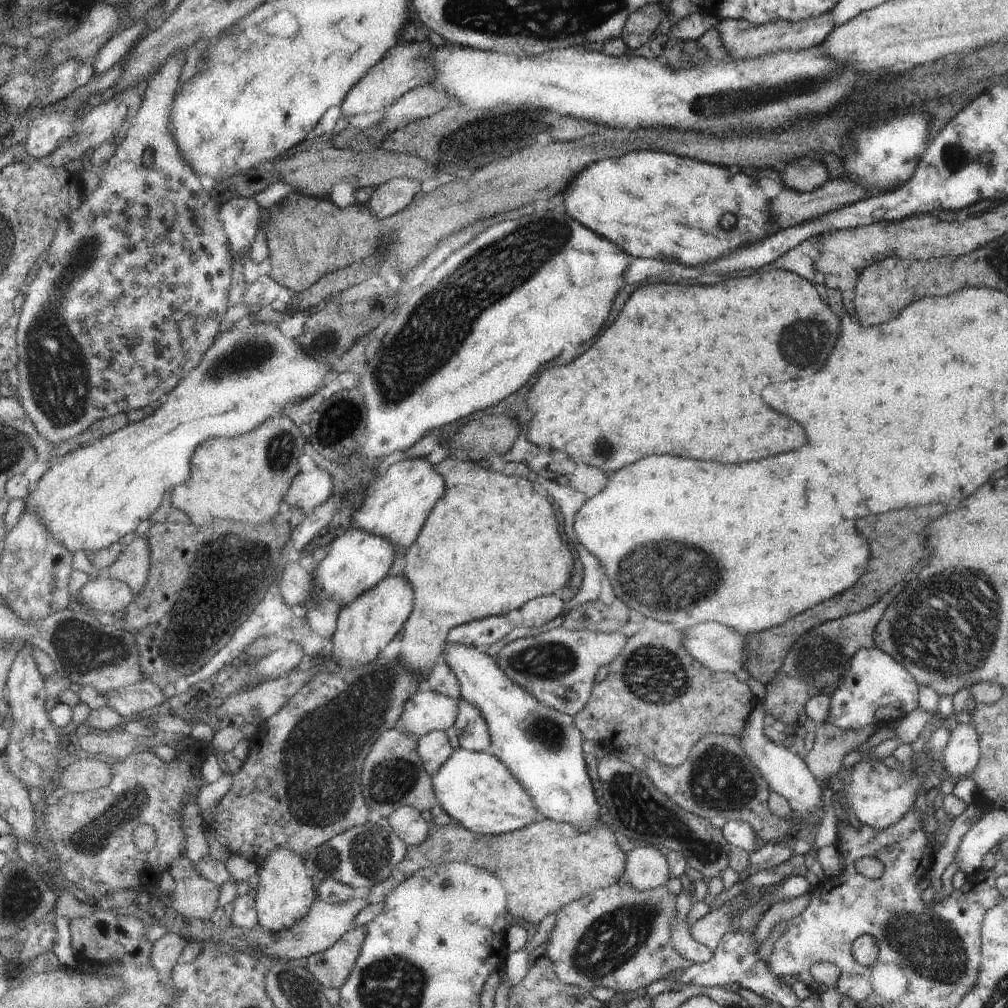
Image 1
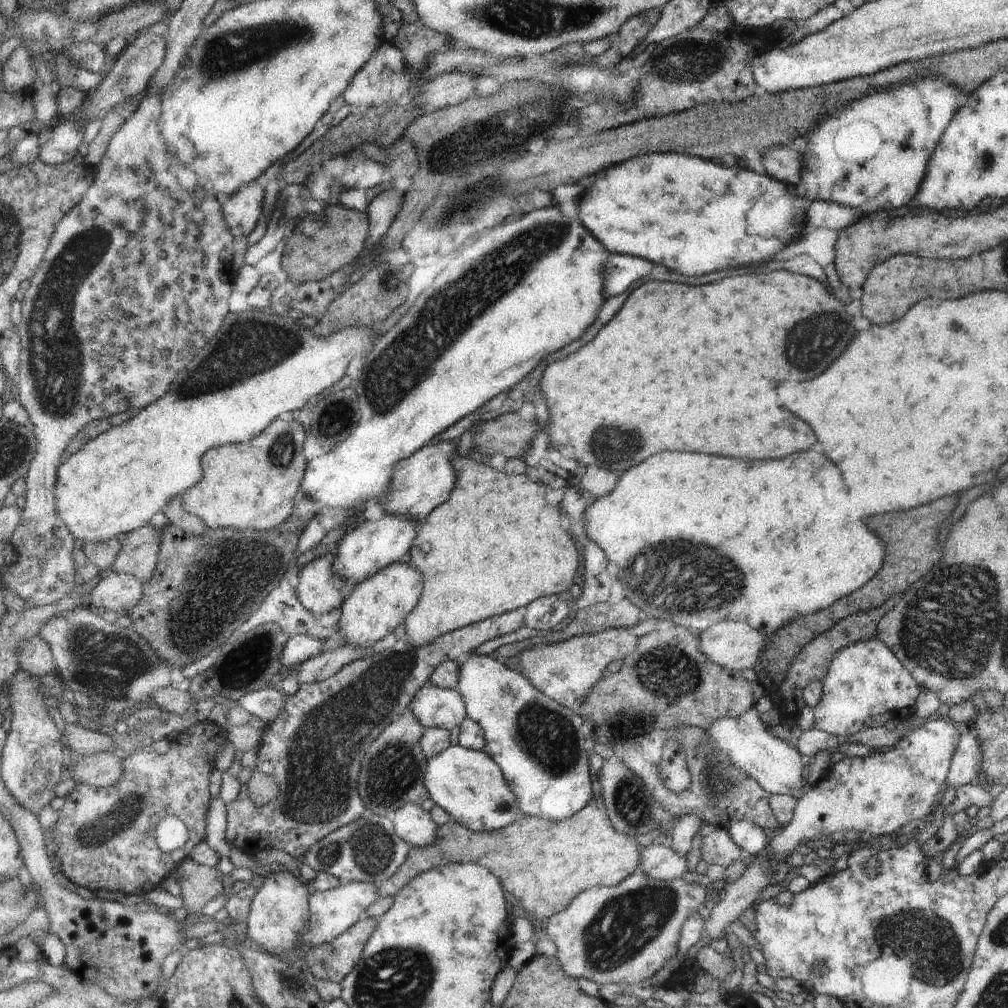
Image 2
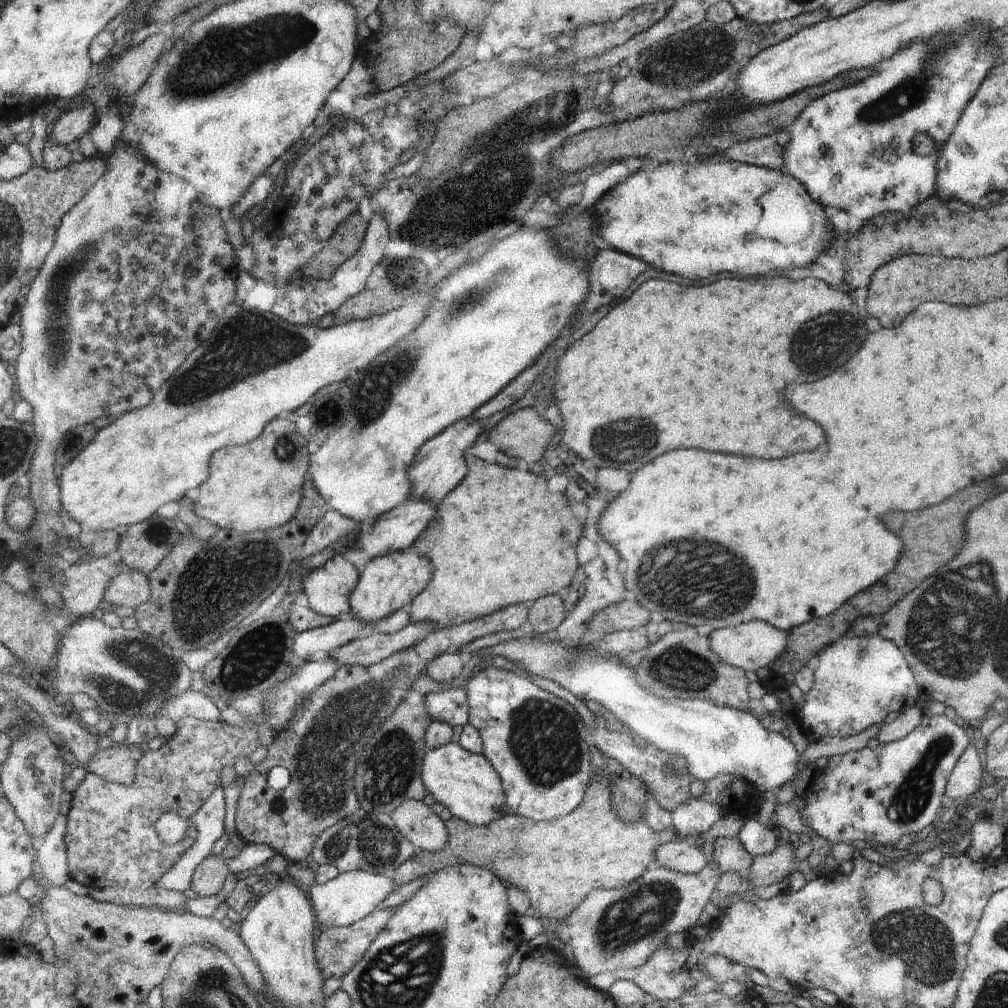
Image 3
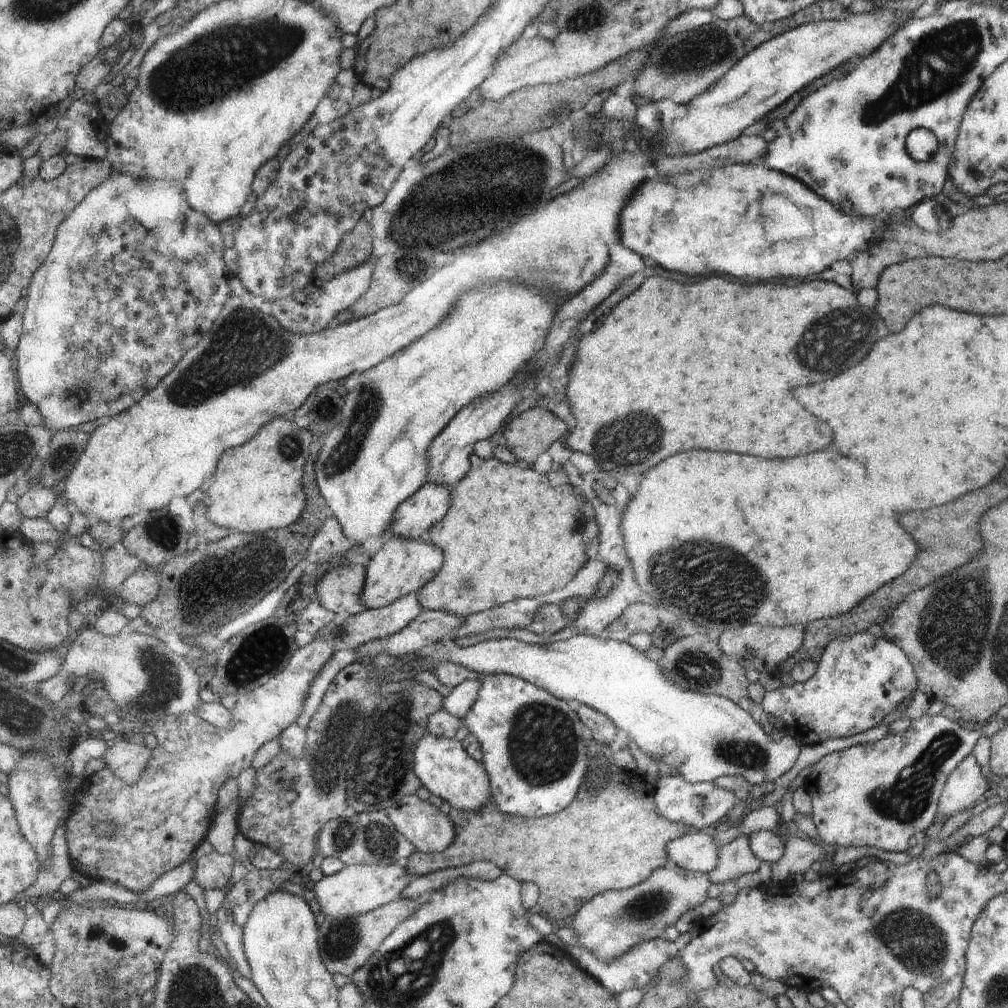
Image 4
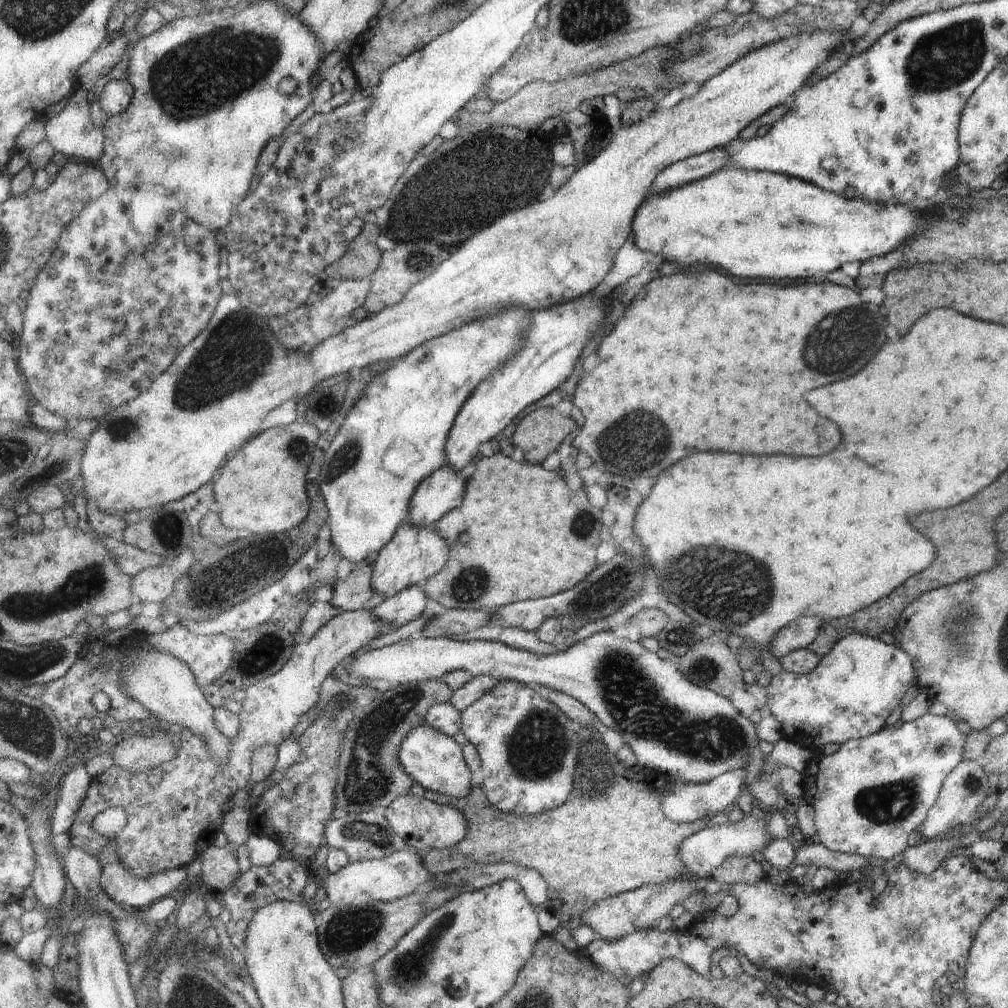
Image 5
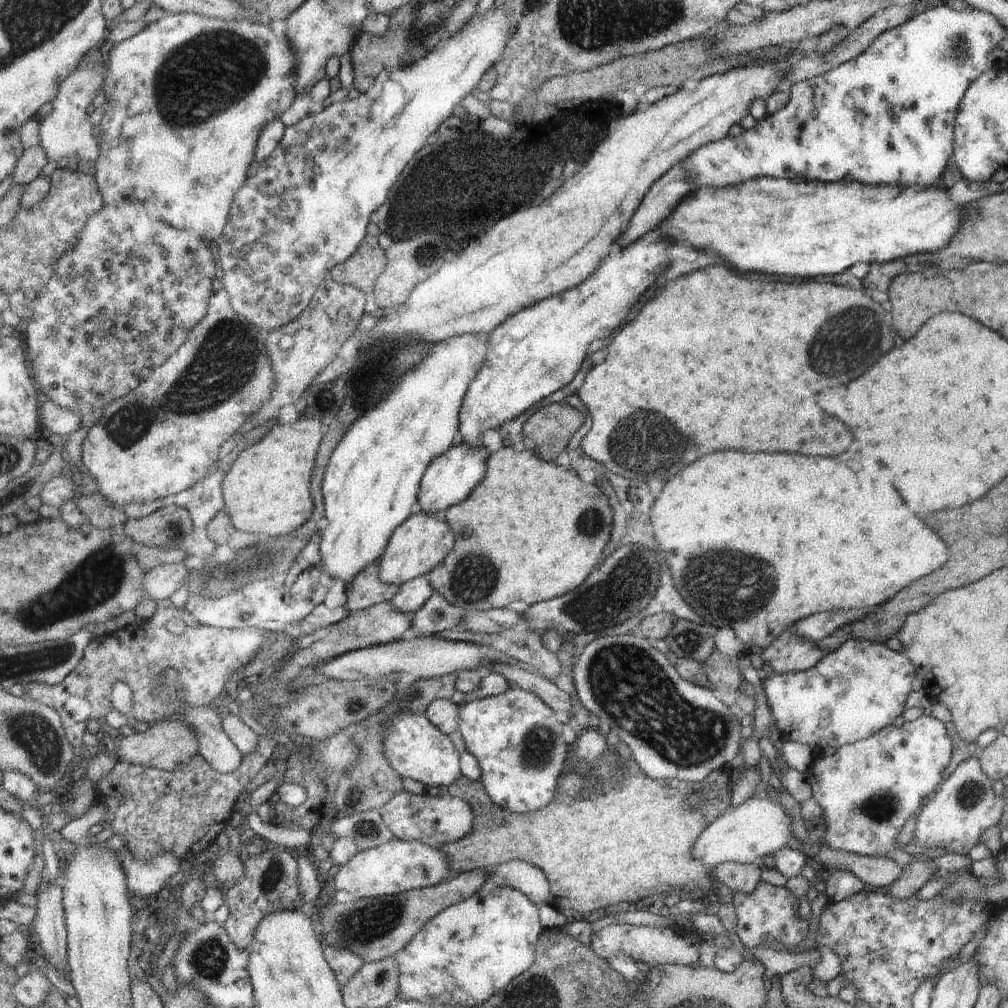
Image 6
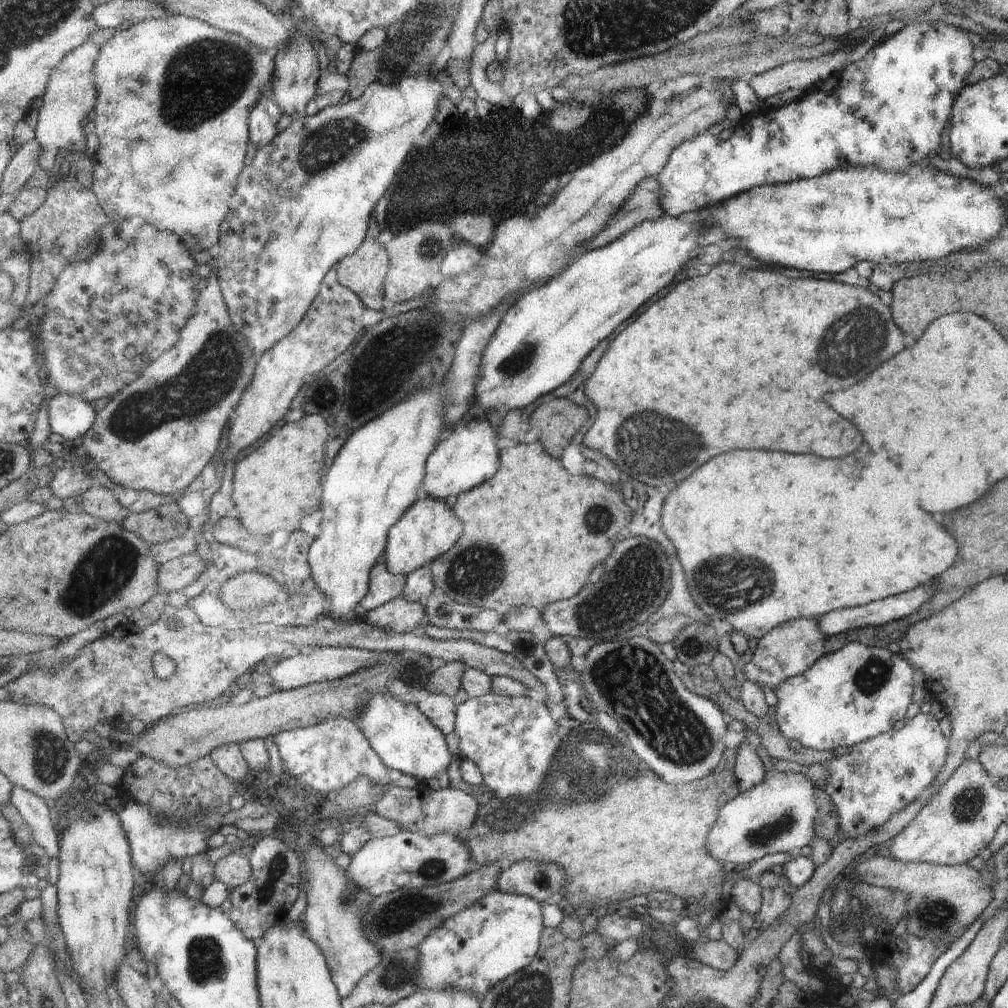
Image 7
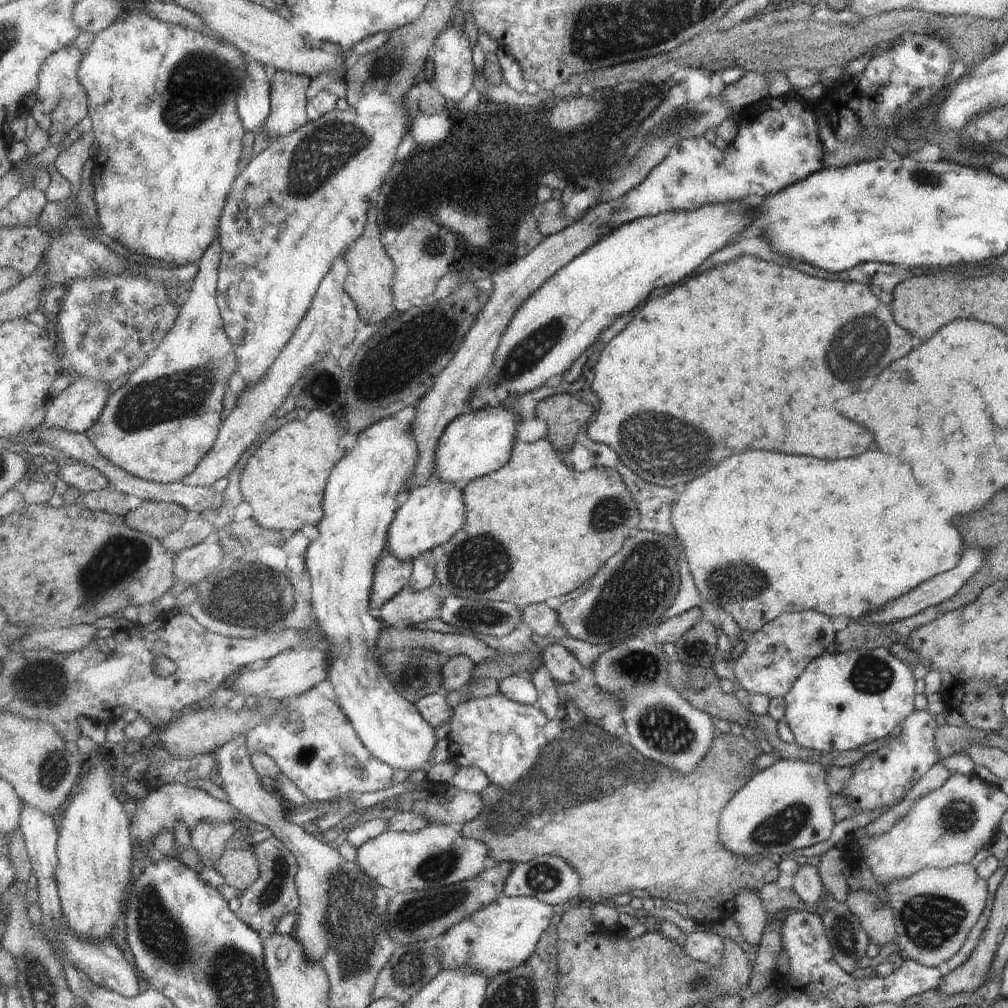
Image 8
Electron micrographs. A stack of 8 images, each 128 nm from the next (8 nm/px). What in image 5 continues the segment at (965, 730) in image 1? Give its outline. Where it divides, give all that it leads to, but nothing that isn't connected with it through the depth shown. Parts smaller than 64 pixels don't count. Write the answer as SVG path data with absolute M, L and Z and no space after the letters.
M971 759L959 761L959 764L943 779L937 800L928 810L926 819L922 822L919 832L929 840L942 836L944 832L952 829L954 826L967 826L967 824L981 817L980 813L977 813L977 808L993 789L987 781L986 773L977 761Z

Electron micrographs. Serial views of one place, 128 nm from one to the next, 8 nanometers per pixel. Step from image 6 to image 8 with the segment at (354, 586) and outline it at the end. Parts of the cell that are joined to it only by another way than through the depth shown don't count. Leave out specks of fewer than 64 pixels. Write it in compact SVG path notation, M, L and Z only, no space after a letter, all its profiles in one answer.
M389 552L384 554L378 561L370 607L381 609L392 598L397 597L403 589L409 587L413 573L413 561L399 560Z

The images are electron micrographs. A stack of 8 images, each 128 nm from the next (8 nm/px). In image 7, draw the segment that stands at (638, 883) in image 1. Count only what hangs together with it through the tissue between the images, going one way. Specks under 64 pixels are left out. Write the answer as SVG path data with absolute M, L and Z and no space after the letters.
M791 767L784 772L775 772L771 778L763 778L757 786L738 793L735 798L727 802L718 814L714 827L707 834L706 850L711 858L719 860L725 867L737 869L748 866L766 854L787 852L809 846L809 842L819 838L813 822L817 816L815 804L815 787L813 782L804 776L803 769Z

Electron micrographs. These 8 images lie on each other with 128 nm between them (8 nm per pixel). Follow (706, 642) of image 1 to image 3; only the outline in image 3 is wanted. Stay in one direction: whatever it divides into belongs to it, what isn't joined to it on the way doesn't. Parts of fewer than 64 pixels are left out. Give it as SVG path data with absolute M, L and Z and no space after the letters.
M747 621L714 629L707 636L708 646L724 663L741 670L757 670L783 652L786 634L763 621Z

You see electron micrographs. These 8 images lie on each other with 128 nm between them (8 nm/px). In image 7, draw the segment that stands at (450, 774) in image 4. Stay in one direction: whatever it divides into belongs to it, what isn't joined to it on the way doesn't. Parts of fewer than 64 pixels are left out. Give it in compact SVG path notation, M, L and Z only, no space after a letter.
M371 694L367 706L359 712L363 732L377 755L391 769L414 776L419 781L429 781L443 772L447 772L454 755L449 752L445 736L417 704L392 694Z

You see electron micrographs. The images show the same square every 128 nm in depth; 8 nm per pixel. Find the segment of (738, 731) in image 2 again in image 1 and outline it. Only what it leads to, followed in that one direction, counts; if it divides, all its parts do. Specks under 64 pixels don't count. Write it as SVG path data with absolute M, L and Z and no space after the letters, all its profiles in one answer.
M759 701L754 706L749 718L747 718L742 734L735 738L740 742L740 747L749 757L751 764L755 765L770 790L787 801L792 810L792 816L796 816L798 819L809 819L810 815L818 809L820 813L822 812L821 789L818 782L807 770L805 763L798 756L792 754L789 748L786 749L783 745L776 745L766 736L763 736L762 718L764 714L764 705L762 701Z

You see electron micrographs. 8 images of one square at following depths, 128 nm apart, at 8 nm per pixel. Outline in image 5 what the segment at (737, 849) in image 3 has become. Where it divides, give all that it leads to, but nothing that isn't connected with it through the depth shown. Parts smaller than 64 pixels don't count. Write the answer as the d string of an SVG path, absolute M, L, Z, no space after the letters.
M731 855L722 862L721 866L713 870L710 874L717 884L753 884L758 880L765 878L765 873L761 865L756 863L750 857L743 855Z

